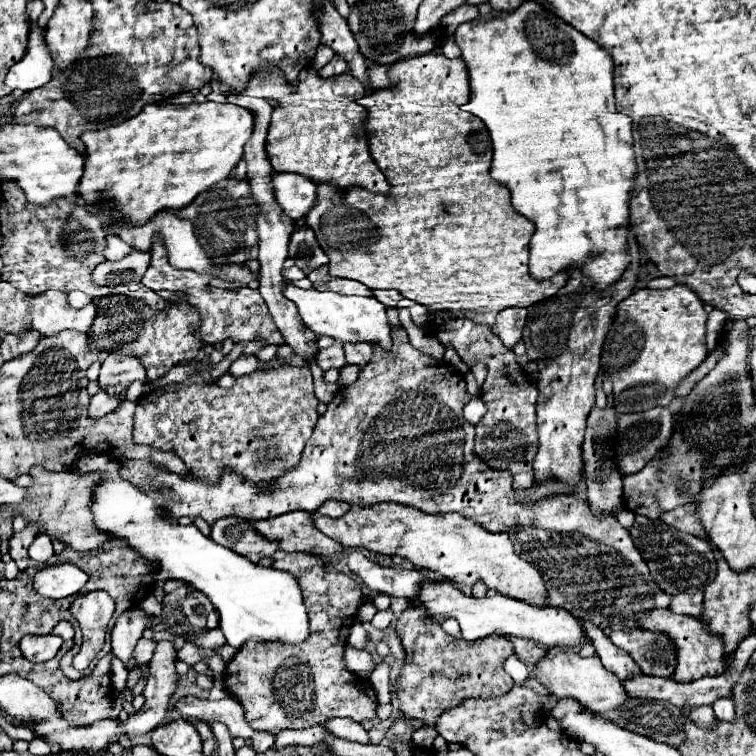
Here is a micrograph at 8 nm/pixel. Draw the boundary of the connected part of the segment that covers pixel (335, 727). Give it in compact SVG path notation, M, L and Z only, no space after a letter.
M334 717L330 721L326 721L322 725L328 733L340 737L340 739L346 739L346 741L354 741L354 743L370 743L370 737L366 733L366 729L352 721L352 719L340 719L340 717Z

